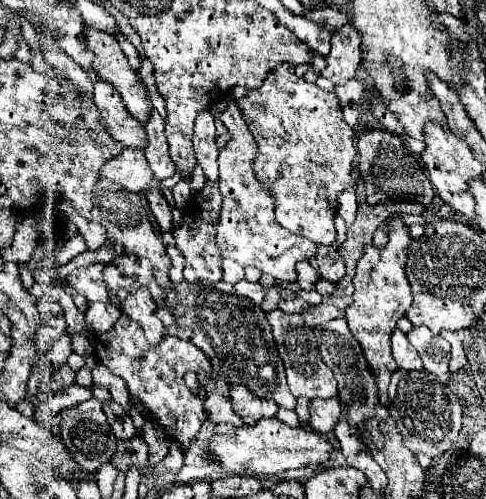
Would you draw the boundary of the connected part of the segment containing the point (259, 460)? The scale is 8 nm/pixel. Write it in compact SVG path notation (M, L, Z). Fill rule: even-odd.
M263 418L255 426L243 426L237 428L233 434L225 436L213 436L211 438L211 450L217 460L225 466L227 474L251 474L251 476L273 476L285 470L303 468L307 464L319 464L325 466L331 460L331 454L335 452L335 446L327 438L327 434L315 432L309 426L297 426L291 428L277 418Z

